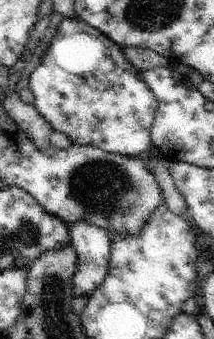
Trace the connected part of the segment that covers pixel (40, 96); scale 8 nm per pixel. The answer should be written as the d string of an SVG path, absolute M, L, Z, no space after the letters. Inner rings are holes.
M63 17L49 48L24 84L34 95L36 111L53 130L66 134L72 145L94 146L126 157L143 157L153 146L151 129L159 102L140 77L142 71L126 59L122 48L106 34L91 30L86 21Z

